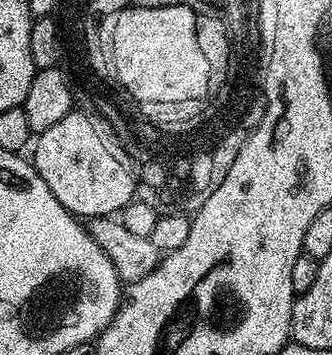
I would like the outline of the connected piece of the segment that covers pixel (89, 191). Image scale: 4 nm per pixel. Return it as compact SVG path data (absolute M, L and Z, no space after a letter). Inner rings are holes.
M72 112L52 124L33 143L32 165L48 184L52 196L64 204L69 214L82 220L117 215L129 202L135 201L135 175L125 161L110 151L100 131L86 114ZM38 142L38 143L37 143Z

